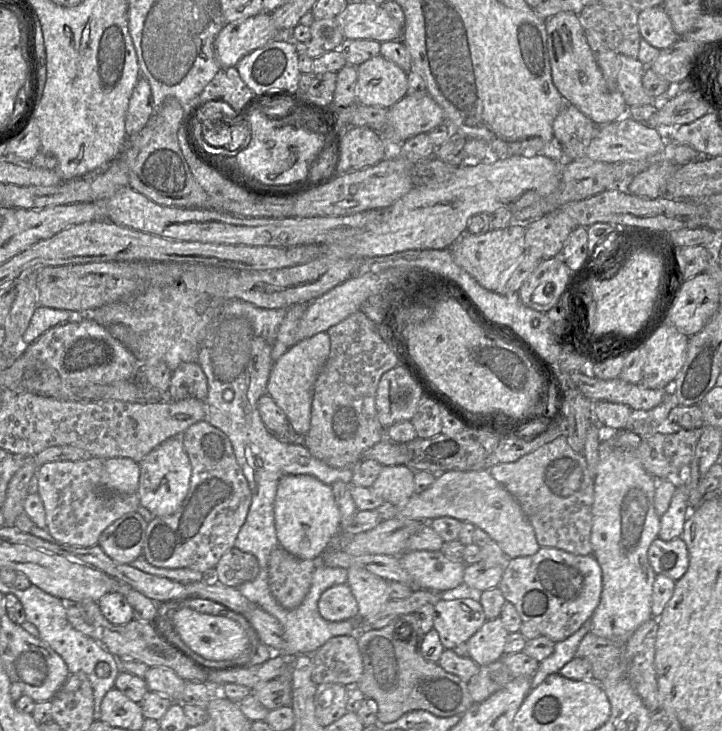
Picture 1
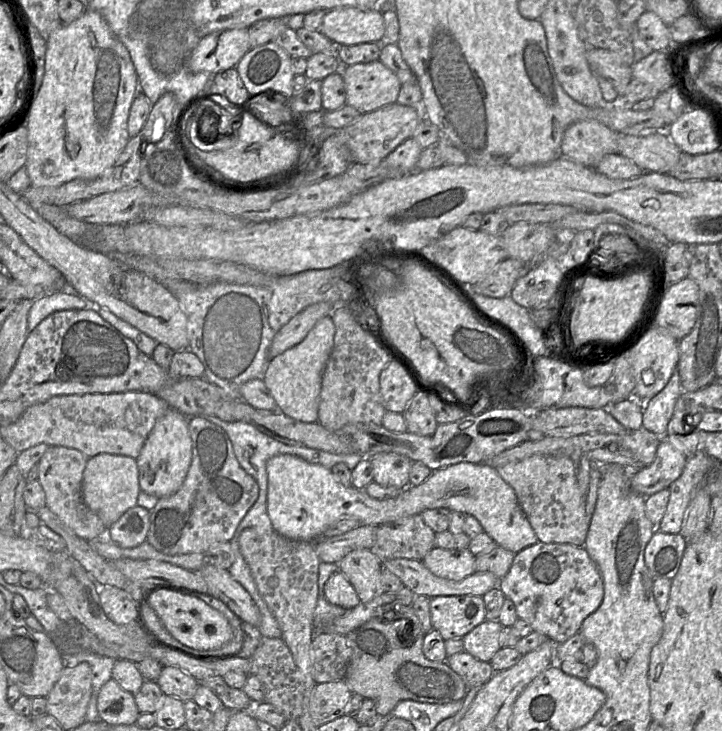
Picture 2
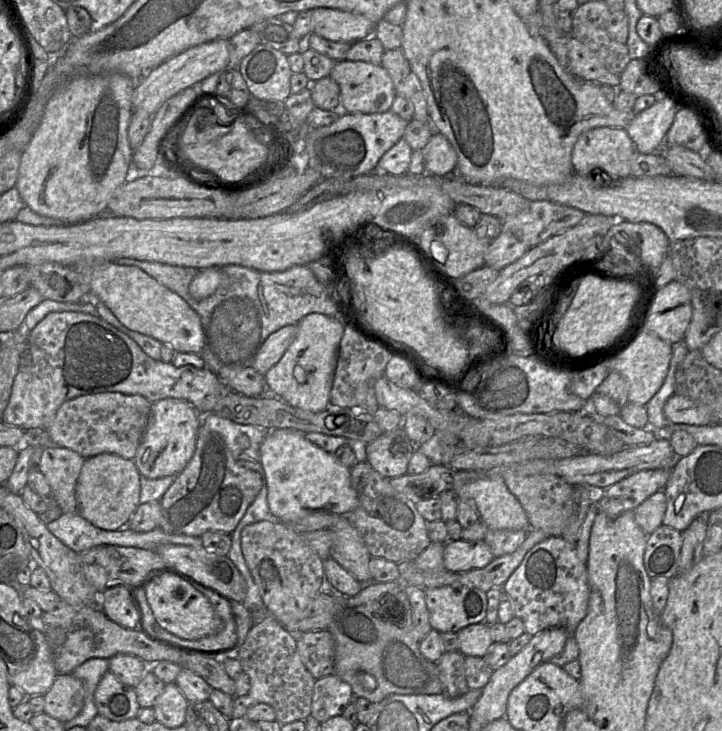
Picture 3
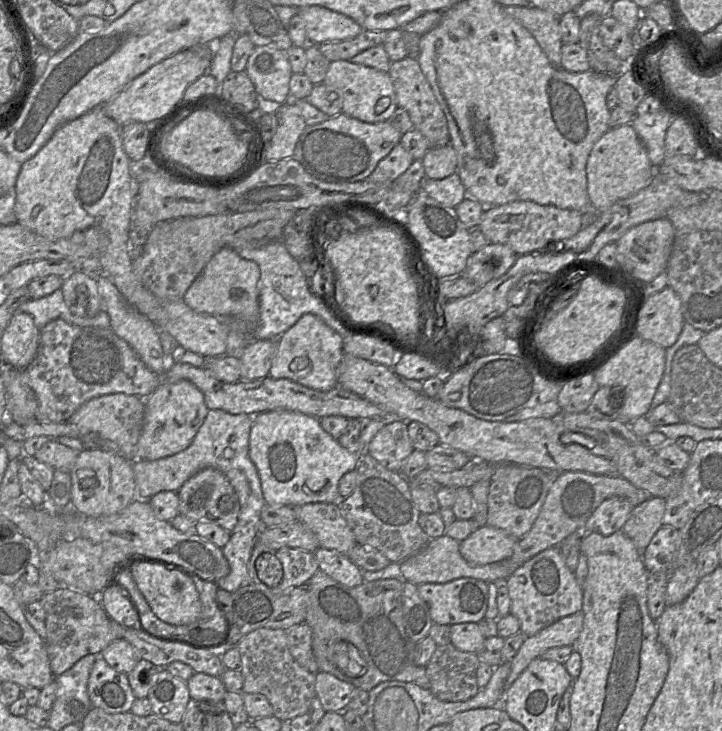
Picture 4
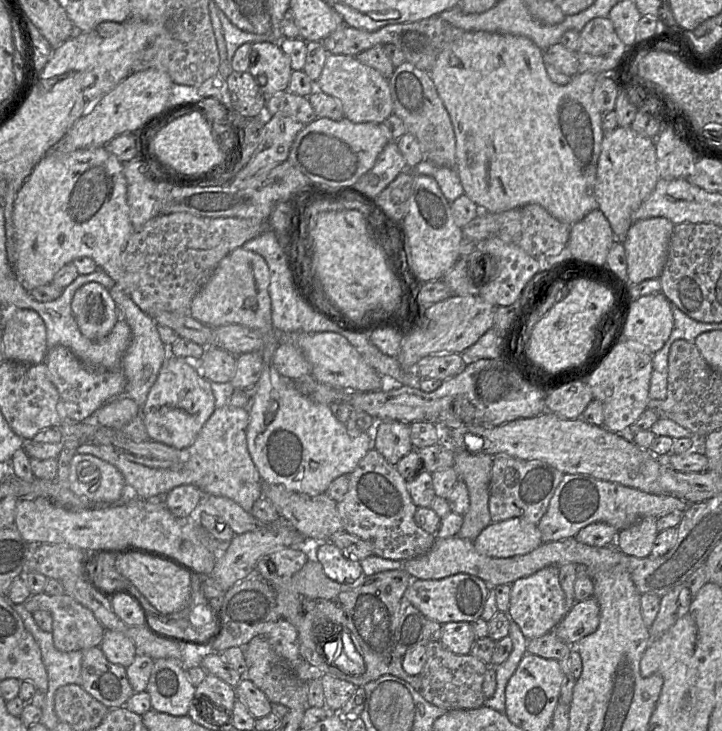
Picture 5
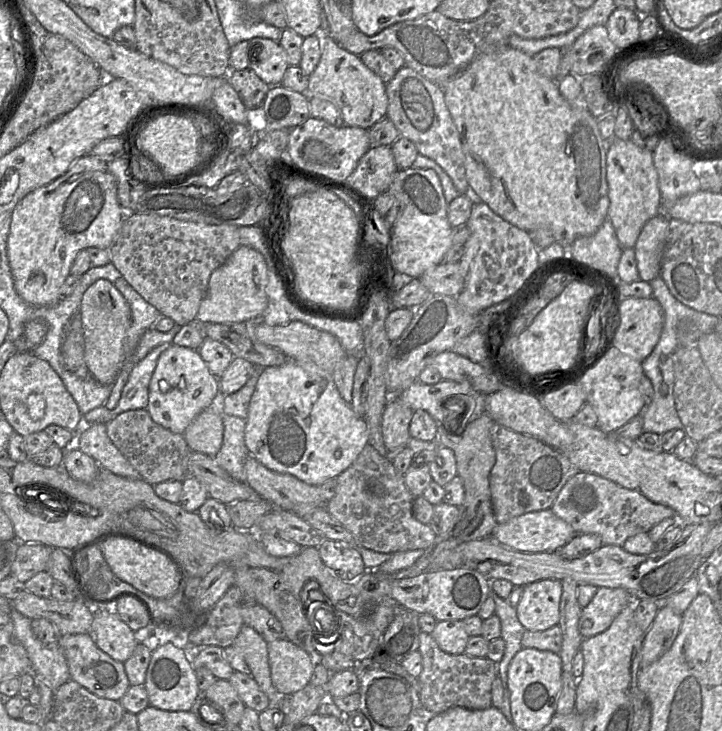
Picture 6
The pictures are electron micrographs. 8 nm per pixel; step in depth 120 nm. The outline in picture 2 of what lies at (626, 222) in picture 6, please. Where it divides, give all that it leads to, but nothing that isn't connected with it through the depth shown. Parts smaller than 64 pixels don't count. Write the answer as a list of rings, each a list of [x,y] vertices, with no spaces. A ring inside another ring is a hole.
[[[596,120],[568,126],[561,141],[561,155],[595,168],[607,154],[618,153],[618,133]]]

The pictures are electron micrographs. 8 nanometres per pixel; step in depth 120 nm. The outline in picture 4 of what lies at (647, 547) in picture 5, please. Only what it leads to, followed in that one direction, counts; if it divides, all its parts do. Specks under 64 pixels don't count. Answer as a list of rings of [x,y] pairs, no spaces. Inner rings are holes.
[[[650,497],[645,502],[634,507],[622,531],[633,541],[643,554],[650,541],[663,526],[662,518],[666,508],[666,500],[660,497]]]

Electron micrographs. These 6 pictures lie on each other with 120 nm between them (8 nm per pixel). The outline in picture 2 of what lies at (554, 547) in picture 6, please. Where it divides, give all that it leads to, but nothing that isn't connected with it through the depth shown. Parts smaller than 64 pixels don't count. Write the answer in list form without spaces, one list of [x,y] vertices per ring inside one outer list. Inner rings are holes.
[[[433,547],[422,559],[422,563],[434,575],[460,581],[476,572],[476,556],[467,549],[444,549]]]

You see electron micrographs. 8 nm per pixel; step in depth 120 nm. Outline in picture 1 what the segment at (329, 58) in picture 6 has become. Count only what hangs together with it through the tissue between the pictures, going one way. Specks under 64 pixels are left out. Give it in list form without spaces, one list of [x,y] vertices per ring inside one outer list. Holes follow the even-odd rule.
[[[382,55],[357,67],[356,98],[365,106],[390,108],[407,95],[408,74]]]

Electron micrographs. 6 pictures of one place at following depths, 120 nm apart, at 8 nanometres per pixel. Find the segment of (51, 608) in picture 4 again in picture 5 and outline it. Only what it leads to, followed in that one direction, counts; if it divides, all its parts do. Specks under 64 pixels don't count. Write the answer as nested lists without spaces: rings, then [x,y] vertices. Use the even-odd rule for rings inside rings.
[[[42,592],[32,594],[22,604],[30,613],[37,610],[45,610],[51,614],[53,620],[51,631],[53,643],[59,651],[71,652],[100,646],[106,629],[89,609],[78,603],[72,597],[66,594],[49,595]]]

